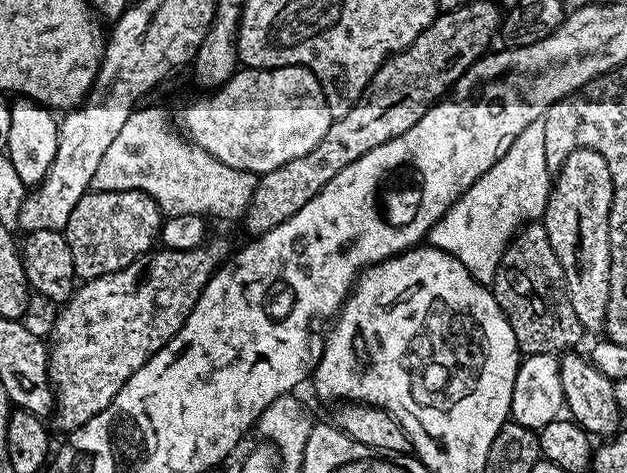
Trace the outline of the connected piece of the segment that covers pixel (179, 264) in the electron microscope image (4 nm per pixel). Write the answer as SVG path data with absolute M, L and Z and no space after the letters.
M212 238L190 251L157 248L122 267L122 271L83 282L71 299L63 302L61 309L64 310L56 317L53 342L48 351L48 377L54 386L54 418L58 428L63 431L80 429L94 419L94 415L98 415L98 411L105 409L114 395L122 391L126 379L130 379L138 367L145 365L182 328L208 280L230 256L230 248L222 238L211 241Z

